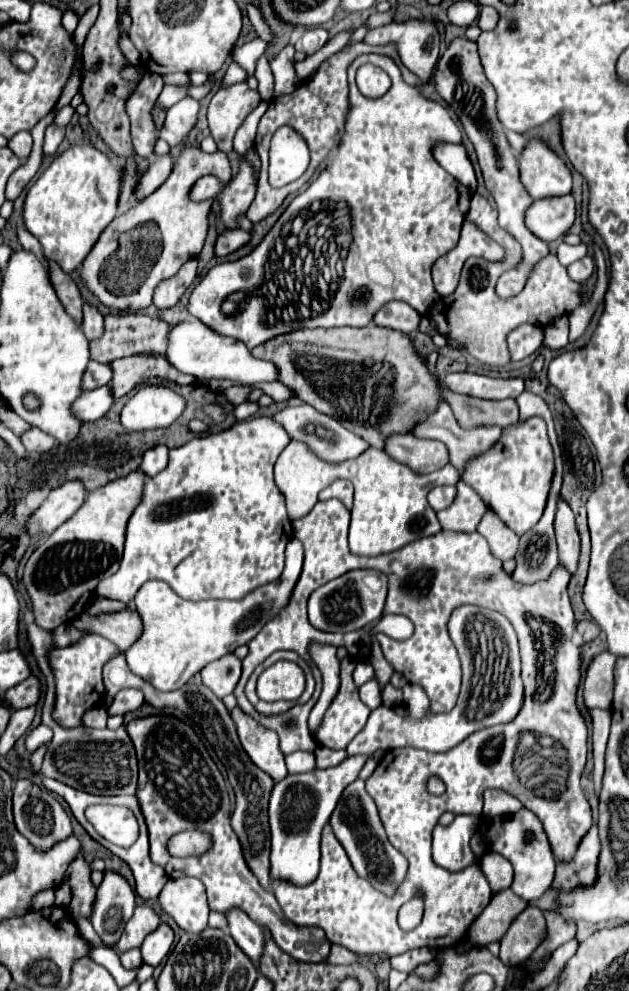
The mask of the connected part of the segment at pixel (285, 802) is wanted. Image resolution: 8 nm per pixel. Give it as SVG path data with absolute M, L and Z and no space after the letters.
M349 756L339 766L333 768L313 768L311 772L301 774L287 774L281 782L275 782L269 798L269 826L271 826L271 880L289 880L289 884L311 884L319 874L319 844L321 844L321 830L329 822L331 812L341 796L341 792L357 780L363 764L369 756Z

